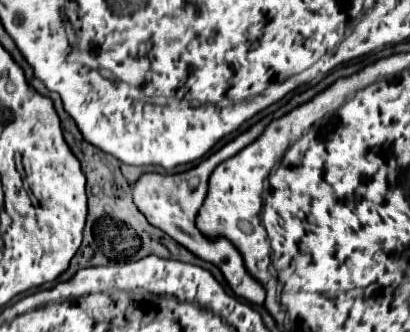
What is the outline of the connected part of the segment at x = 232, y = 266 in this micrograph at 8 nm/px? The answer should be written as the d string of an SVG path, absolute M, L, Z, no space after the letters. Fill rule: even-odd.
M368 53L364 59L358 59L358 63L348 65L344 67L344 69L334 70L334 73L330 73L330 75L328 75L324 81L320 81L316 87L310 87L308 91L304 91L304 93L300 93L300 95L294 95L288 105L284 105L284 107L280 107L278 111L274 111L274 113L266 115L264 119L260 119L256 125L252 125L248 131L240 133L236 139L232 139L230 143L226 143L222 149L218 149L216 153L212 153L208 159L204 159L204 161L202 161L200 165L196 165L194 169L190 169L190 171L186 171L186 173L176 173L176 175L158 175L158 173L146 173L146 175L142 175L142 177L136 181L136 185L134 185L134 203L136 203L136 207L140 207L140 211L146 215L146 219L148 219L154 227L158 227L158 229L162 229L164 233L168 233L174 241L178 241L180 245L184 245L190 253L194 253L196 257L200 257L200 259L204 259L204 261L214 263L214 265L224 273L224 277L226 277L230 289L232 289L238 297L244 297L244 299L250 301L250 303L262 305L264 299L266 299L266 289L262 287L262 283L260 283L258 279L254 279L254 277L248 273L240 251L236 251L236 247L234 247L226 237L222 237L222 235L220 235L218 239L206 237L206 235L196 227L196 223L194 223L194 221L196 221L196 215L198 215L198 211L200 211L200 207L202 207L202 203L204 203L204 199L206 199L206 195L208 195L208 179L210 179L212 171L214 171L222 161L226 161L228 157L234 157L234 155L236 155L238 151L242 151L246 145L250 145L252 141L256 141L256 139L264 133L264 129L266 129L266 125L268 125L270 121L274 121L274 119L278 119L278 117L290 113L292 109L296 109L296 107L308 103L312 97L316 97L316 95L322 93L326 87L330 87L336 79L348 77L356 73L356 71L360 71L360 69L364 67L362 63L372 63L372 61L376 61L376 55L378 55L378 53Z

